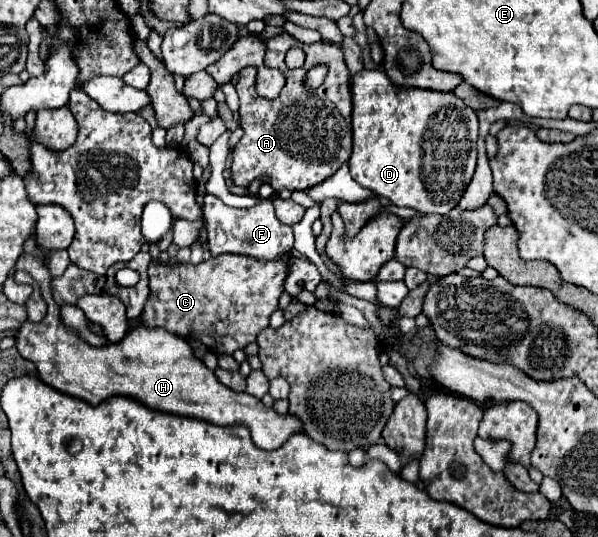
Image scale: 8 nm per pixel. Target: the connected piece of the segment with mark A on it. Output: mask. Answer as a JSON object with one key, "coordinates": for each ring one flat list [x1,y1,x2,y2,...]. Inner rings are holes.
{"coordinates":[[287,33,275,35,267,41,265,67,281,69,287,83,277,99,265,99,265,97,257,95,257,91,255,91,257,69,245,67,243,71,239,71,237,95,239,95,239,103,241,103,239,111,243,117,241,129,245,131,245,135,241,137,241,141,237,143,237,147,233,151,233,163,231,163,233,181,235,181,235,185,247,187,253,179,265,175,271,179,271,185,277,191,281,191,281,189,289,189,289,191,301,189,303,191,303,189,331,177,341,167,341,163,347,161,351,155,351,91,349,91,351,73,345,65,341,47,337,47,333,43,325,43,325,41,305,45],[291,47,299,47,307,53,305,65,301,69,287,69,287,65,285,65,285,53],[319,63,325,63,329,67,327,79,323,81,319,91,315,91,313,95,305,93,305,89,303,89,305,73],[309,99,319,99,319,105,313,109,315,115,303,117,301,111,303,109,307,111,305,101,309,101],[291,113,295,115,293,119,287,117]]}

